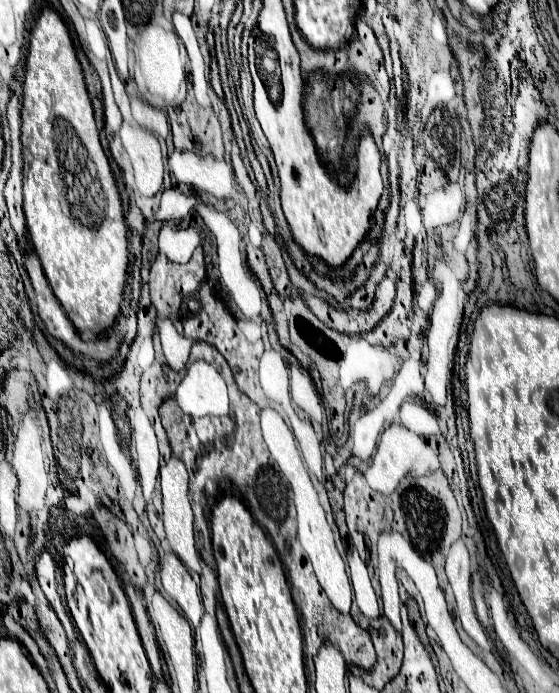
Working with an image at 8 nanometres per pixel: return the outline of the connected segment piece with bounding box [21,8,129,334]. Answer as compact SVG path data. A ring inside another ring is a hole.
M45 8L31 30L27 74L23 82L21 142L23 148L31 152L31 160L29 164L25 164L23 170L23 210L33 250L41 260L43 272L53 288L53 294L61 302L65 314L69 316L77 332L89 330L99 334L115 322L121 308L129 266L127 226L119 190L115 186L111 166L99 142L99 132L93 118L91 100L85 88L81 64L75 56L69 30L53 8ZM55 102L59 102L59 116L67 120L75 128L81 142L85 142L89 156L97 166L97 178L103 184L103 192L107 196L107 214L97 230L91 230L83 226L77 218L73 218L67 202L67 186L61 180L53 160L49 144L51 126L47 128L45 120L47 116L51 116Z

